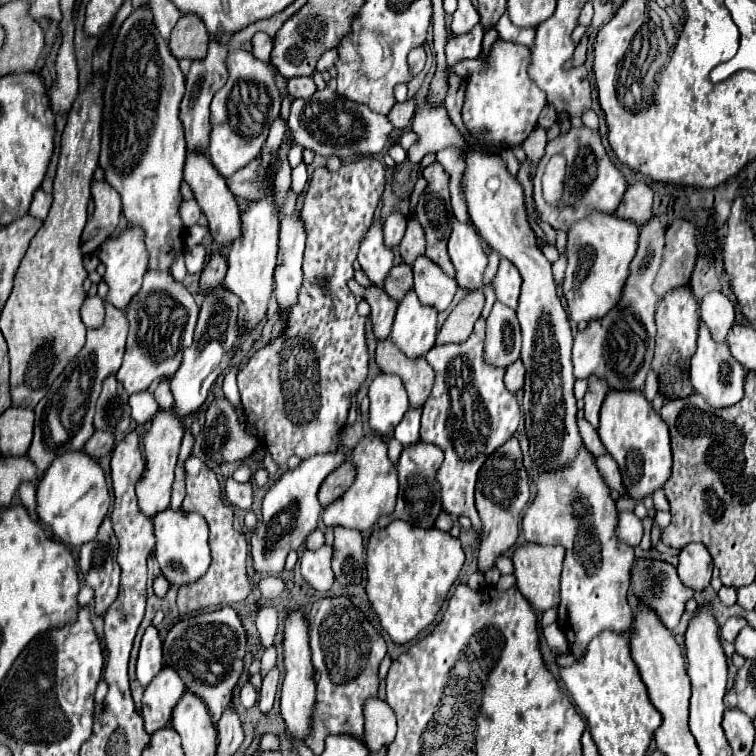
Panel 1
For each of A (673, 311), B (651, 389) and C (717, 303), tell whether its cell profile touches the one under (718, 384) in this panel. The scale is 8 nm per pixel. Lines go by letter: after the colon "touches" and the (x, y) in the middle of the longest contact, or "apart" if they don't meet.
A: touches (691, 357)
B: apart
C: touches (711, 333)

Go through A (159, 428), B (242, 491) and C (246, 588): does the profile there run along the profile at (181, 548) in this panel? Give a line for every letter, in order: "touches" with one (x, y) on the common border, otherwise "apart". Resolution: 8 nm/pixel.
A: touches (158, 512)
B: apart
C: touches (208, 544)

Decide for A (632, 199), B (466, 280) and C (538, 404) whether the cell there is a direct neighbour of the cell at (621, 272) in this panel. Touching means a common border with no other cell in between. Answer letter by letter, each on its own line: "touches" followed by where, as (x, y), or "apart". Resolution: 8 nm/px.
A: touches (628, 219)
B: apart
C: touches (566, 309)

